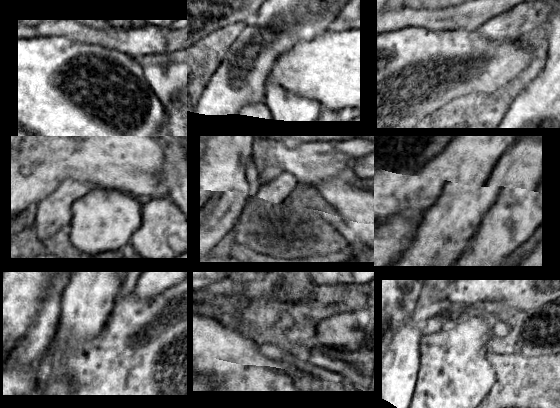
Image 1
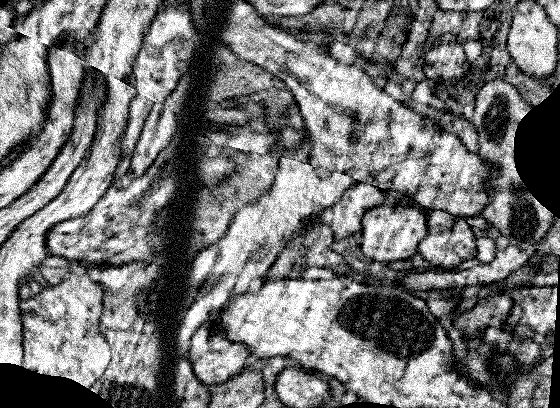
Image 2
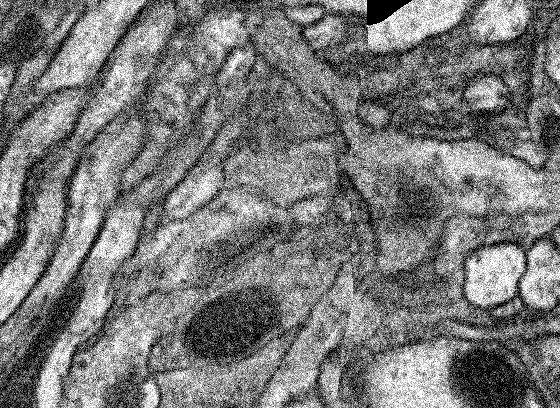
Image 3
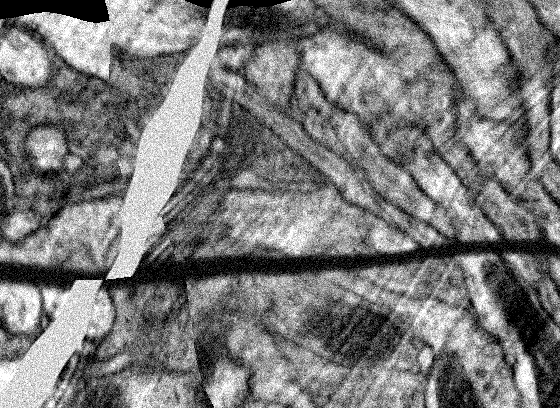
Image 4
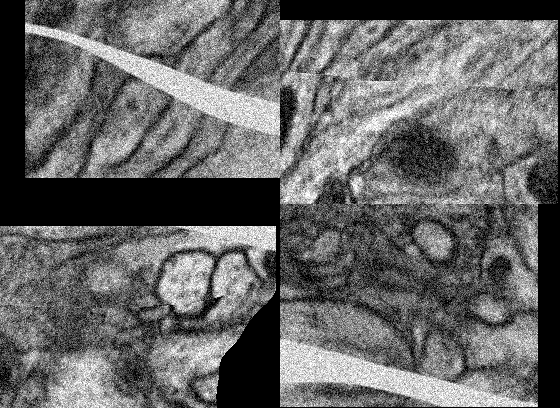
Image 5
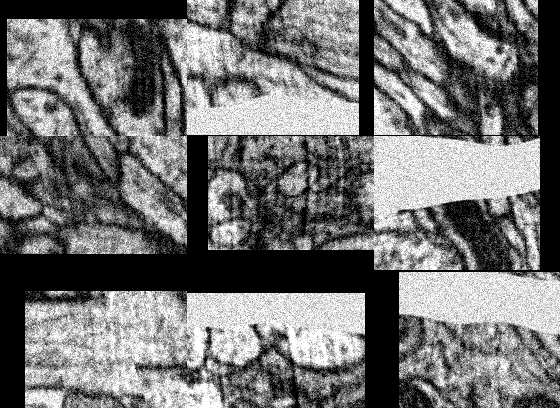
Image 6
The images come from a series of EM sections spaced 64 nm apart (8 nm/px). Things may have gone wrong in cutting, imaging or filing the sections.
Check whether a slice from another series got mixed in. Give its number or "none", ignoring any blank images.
none

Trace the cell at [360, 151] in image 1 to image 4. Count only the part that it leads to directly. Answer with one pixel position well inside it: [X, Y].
[234, 56]

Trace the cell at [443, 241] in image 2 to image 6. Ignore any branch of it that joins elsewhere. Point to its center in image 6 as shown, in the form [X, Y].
[188, 336]

